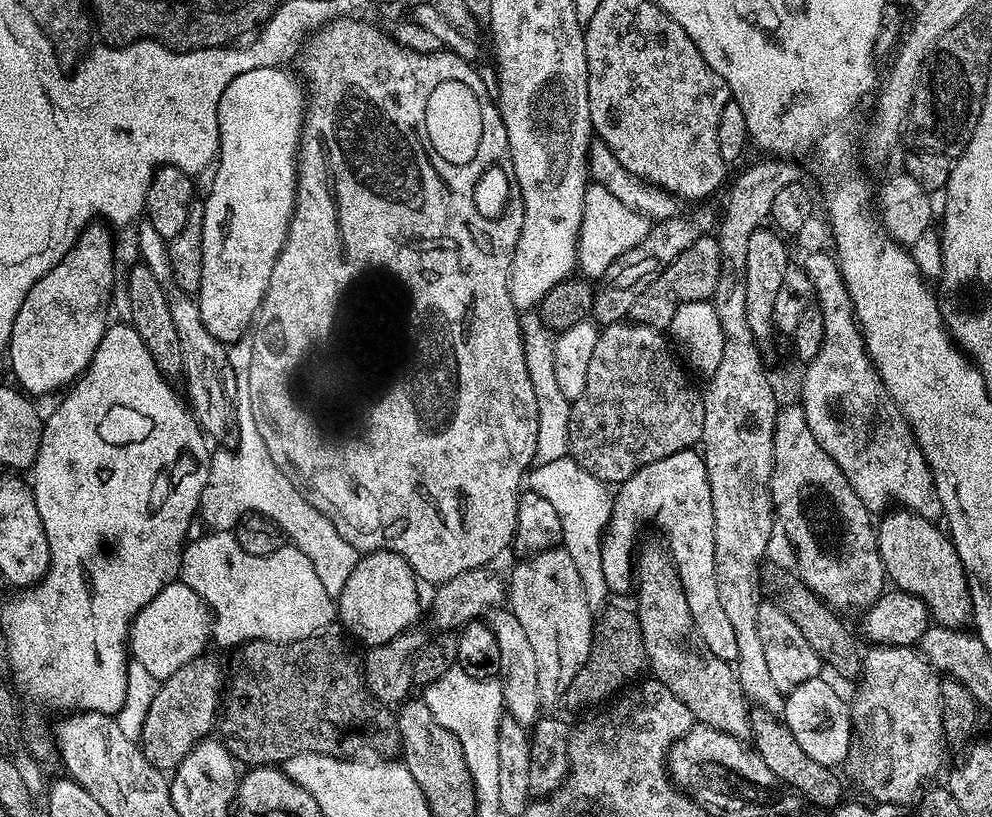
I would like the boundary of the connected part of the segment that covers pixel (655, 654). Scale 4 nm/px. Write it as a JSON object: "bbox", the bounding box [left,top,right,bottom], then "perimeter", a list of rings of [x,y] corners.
{"bbox":[634,539,752,741],"perimeter":[[[663,539],[660,540],[648,540],[645,544],[643,541],[634,556],[634,593],[636,592],[634,611],[641,624],[642,641],[645,642],[648,655],[647,667],[655,679],[661,680],[688,707],[693,721],[747,741],[752,734],[748,717],[750,704],[736,676],[735,667],[729,661],[718,658],[713,652],[708,651],[706,642],[690,614],[690,602],[686,598],[680,571],[676,568],[669,545]]]}

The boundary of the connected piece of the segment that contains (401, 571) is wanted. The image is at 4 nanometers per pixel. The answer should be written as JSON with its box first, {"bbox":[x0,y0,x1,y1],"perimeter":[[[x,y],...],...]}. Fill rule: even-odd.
{"bbox":[337,549,420,647],"perimeter":[[[380,549],[357,559],[353,573],[337,598],[339,623],[367,647],[384,645],[413,627],[420,614],[420,582],[401,555]]]}

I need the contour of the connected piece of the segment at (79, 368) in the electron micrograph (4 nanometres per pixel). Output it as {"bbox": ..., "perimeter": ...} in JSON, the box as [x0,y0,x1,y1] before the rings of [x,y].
{"bbox":[6,222,116,397],"perimeter":[[[100,222],[89,223],[76,239],[76,245],[60,259],[60,264],[30,286],[30,294],[26,294],[18,309],[18,318],[14,318],[6,359],[12,363],[12,376],[17,380],[13,381],[29,397],[59,393],[75,384],[88,371],[88,363],[98,350],[98,342],[102,342],[104,331],[110,327],[108,299],[112,296],[112,283],[116,280],[116,252],[112,249],[112,236],[103,226]]]}

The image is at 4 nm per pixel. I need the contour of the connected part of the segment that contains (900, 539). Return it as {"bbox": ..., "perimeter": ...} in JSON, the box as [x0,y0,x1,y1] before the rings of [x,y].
{"bbox":[876,510,972,628],"perimeter":[[[907,510],[895,511],[881,515],[876,528],[876,551],[884,563],[887,579],[891,583],[893,580],[899,591],[922,598],[935,623],[947,628],[964,628],[972,619],[972,599],[966,570],[951,536],[939,523]]]}

